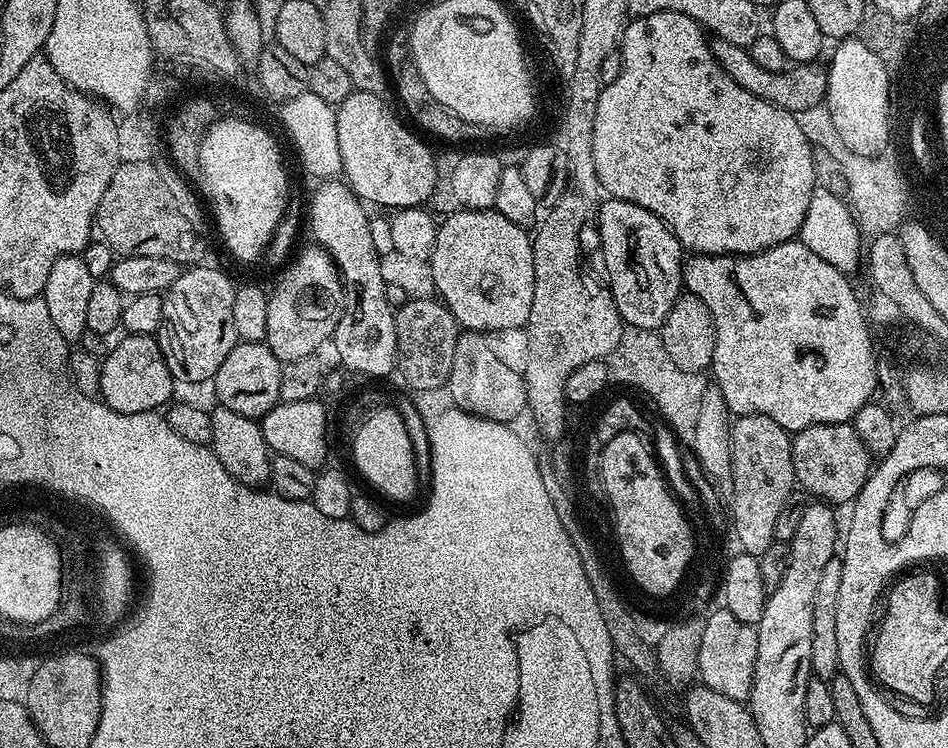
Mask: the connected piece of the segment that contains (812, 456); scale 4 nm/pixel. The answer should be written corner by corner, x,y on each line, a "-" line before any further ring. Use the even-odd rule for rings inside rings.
851,423
806,426
792,436
792,457
797,485
809,497
832,506
851,505
870,475
870,453

